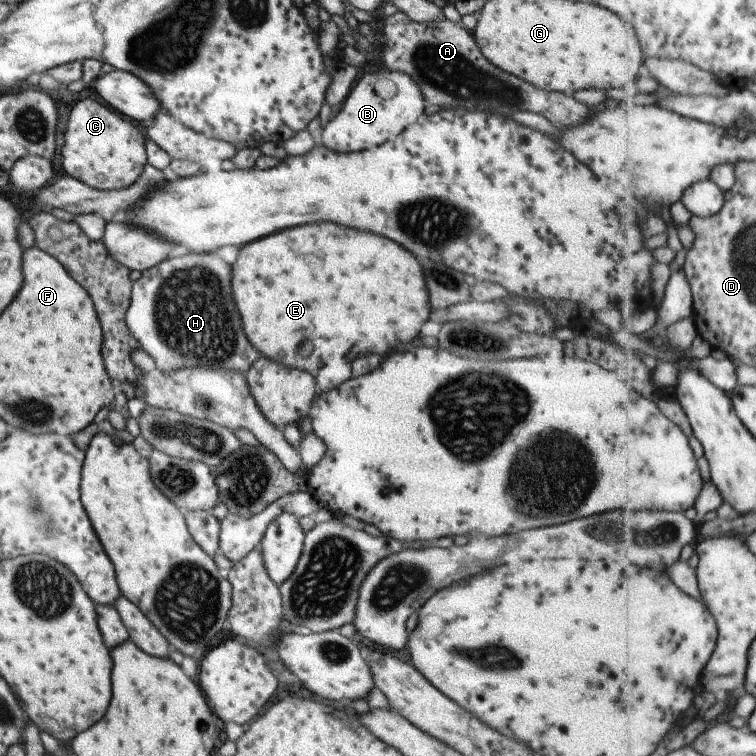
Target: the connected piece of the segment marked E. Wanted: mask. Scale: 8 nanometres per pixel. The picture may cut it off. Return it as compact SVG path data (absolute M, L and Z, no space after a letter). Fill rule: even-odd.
M329 222L287 228L287 230L281 230L281 232L275 232L271 236L265 236L265 238L259 238L255 242L245 244L239 250L237 260L233 262L232 299L239 311L243 332L247 336L247 340L253 344L253 348L259 352L259 355L266 356L277 364L286 367L306 370L313 376L321 366L325 366L329 360L333 360L333 356L341 356L341 360L351 362L357 358L357 354L387 354L387 352L395 350L397 346L411 342L417 336L417 330L423 326L423 322L427 320L427 314L429 314L429 300L427 300L427 288L425 288L421 266L407 250L403 250L401 246L397 246L395 242L391 242L383 236L343 228L339 224L329 224ZM305 340L311 344L311 352L307 356L301 356L301 354L297 354L297 346Z

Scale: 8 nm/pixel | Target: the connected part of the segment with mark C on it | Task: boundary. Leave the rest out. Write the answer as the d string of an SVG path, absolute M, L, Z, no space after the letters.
M93 98L75 102L70 110L61 146L61 168L90 187L122 189L136 181L146 162L146 138L136 122Z

